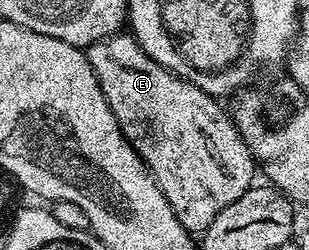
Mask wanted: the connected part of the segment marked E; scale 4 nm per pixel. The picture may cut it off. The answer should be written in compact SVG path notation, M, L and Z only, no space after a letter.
M118 34L103 38L89 45L87 55L91 70L95 70L95 78L103 90L103 98L107 98L111 114L115 114L115 122L119 122L119 130L123 130L127 142L139 154L155 178L159 190L163 190L171 210L175 212L175 218L179 218L181 225L191 234L205 233L207 226L215 222L215 214L227 210L235 198L239 198L255 184L255 161L232 115L226 109L224 112L217 105L220 103L199 90L199 86L159 66L159 62L155 62L137 45L132 35Z

